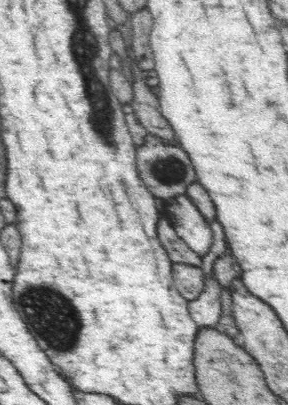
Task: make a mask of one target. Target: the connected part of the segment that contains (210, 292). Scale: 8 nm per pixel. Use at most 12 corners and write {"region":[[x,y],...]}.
{"region":[[204,277],[201,295],[188,301],[201,327],[220,327],[221,285]]}

